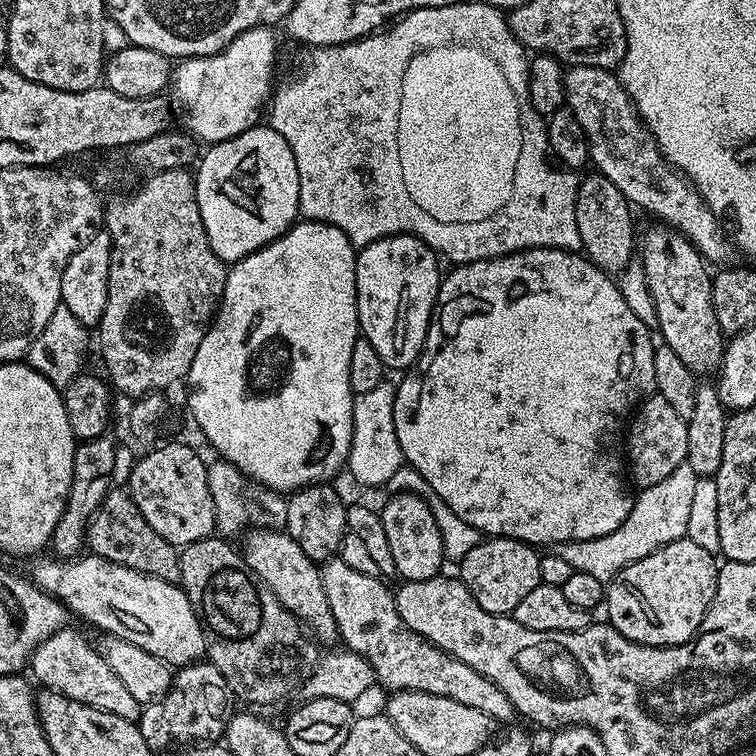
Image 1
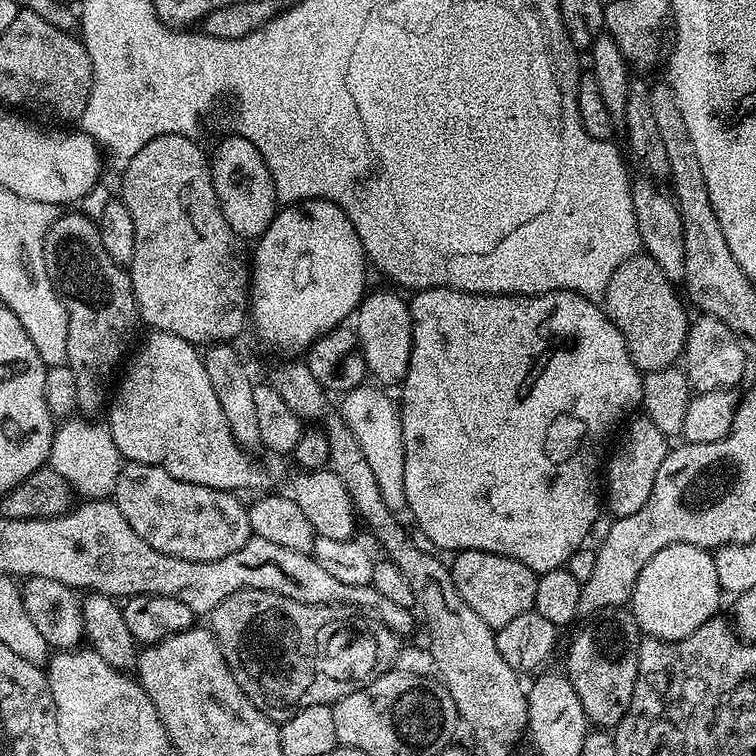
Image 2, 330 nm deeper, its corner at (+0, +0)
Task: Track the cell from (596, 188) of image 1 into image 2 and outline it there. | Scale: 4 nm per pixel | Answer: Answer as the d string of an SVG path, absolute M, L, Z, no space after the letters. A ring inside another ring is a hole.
M635 254L613 270L604 291L602 307L622 334L630 358L641 373L673 367L684 351L690 316L684 313L685 301L681 293L672 288L675 288L673 281L656 265L654 258L647 254Z

